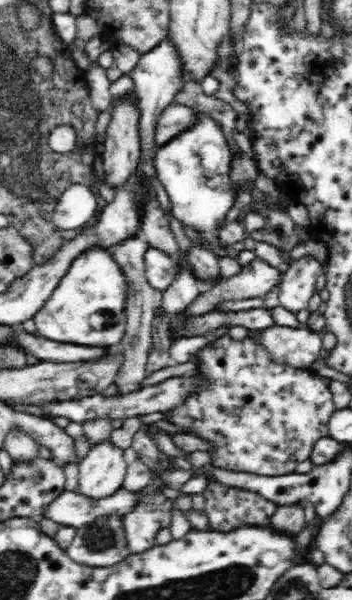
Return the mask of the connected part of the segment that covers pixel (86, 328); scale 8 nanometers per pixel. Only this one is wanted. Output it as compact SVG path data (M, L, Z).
M88 246L88 249L82 250L69 264L69 269L59 280L50 298L32 316L37 335L61 343L106 348L117 345L122 340L126 330L125 302L128 298L128 281L112 250L111 246Z

